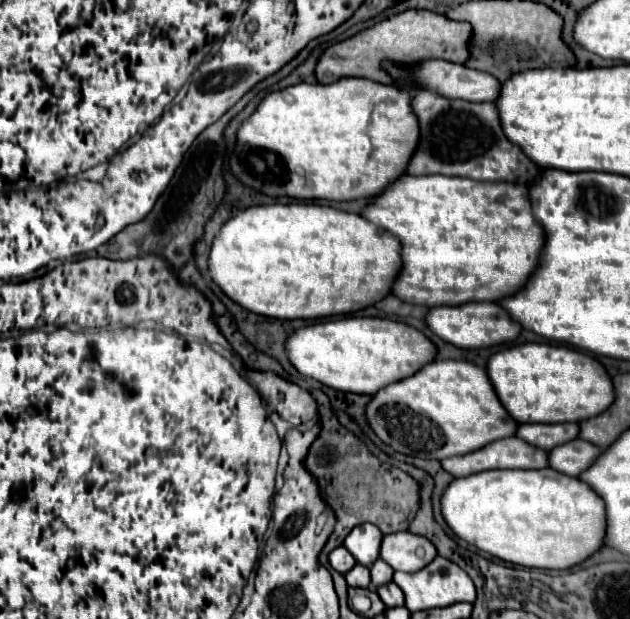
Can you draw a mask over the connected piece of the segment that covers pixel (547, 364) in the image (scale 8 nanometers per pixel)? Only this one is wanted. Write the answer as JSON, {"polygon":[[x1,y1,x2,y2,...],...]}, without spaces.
{"polygon":[[526,343,498,351,488,361,490,381,518,423,578,423,612,405,612,377,600,361,564,345]]}

